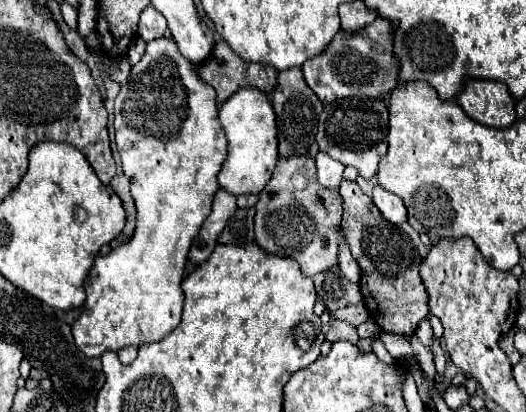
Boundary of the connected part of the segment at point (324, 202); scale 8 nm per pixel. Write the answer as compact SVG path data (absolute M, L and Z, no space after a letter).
M307 155L279 161L271 181L255 205L255 243L271 255L293 257L305 277L337 265L337 227L341 223L341 195L317 183L315 161Z

